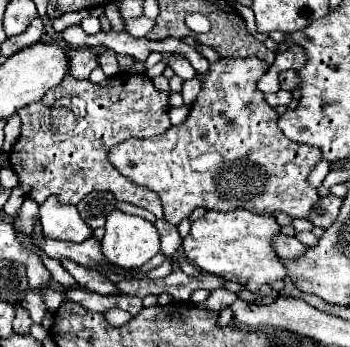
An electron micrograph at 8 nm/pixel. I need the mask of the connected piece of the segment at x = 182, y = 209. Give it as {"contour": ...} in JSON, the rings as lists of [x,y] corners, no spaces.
{"contour":[[[223,59],[221,63],[213,63],[211,65],[211,71],[207,77],[203,75],[197,75],[199,79],[203,79],[203,89],[201,93],[197,95],[195,103],[191,105],[191,113],[189,117],[185,119],[185,123],[177,125],[177,127],[171,127],[167,133],[163,135],[157,135],[157,137],[149,137],[149,139],[125,139],[121,143],[117,143],[111,151],[109,151],[109,163],[127,179],[131,179],[133,183],[137,185],[145,185],[149,187],[151,191],[155,191],[159,197],[161,197],[161,203],[163,203],[163,215],[165,219],[171,223],[171,225],[179,225],[183,219],[187,219],[195,207],[203,207],[203,209],[215,209],[215,211],[221,211],[221,213],[229,213],[229,211],[237,211],[237,209],[245,209],[245,211],[251,211],[251,213],[261,213],[261,215],[275,215],[277,211],[281,213],[287,213],[289,217],[293,219],[307,219],[309,213],[311,213],[311,207],[319,201],[319,193],[317,189],[309,183],[309,173],[313,171],[313,167],[323,159],[323,153],[321,149],[313,147],[313,145],[301,145],[301,143],[293,143],[289,141],[281,129],[277,127],[277,119],[279,115],[275,113],[275,109],[271,105],[265,103],[263,99],[263,93],[259,93],[255,89],[255,83],[257,79],[267,71],[267,65],[265,61],[259,61],[259,59]]]}

